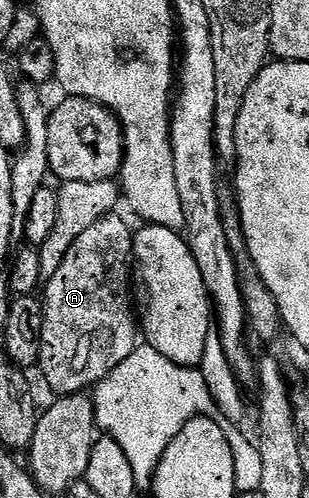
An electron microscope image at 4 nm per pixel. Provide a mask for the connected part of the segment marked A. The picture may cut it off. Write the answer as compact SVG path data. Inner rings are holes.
M118 212L97 219L69 247L61 267L46 282L43 338L39 365L56 394L82 393L104 381L141 341L141 325L133 304L135 233Z

